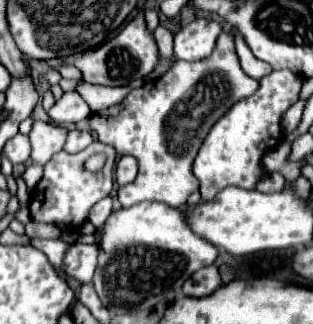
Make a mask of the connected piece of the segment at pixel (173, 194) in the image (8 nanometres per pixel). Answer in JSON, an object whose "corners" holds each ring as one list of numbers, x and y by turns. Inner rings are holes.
{"corners":[[233,31,219,35,211,57,203,61,175,61,159,79,133,89,119,105,91,115,91,131,101,143,117,149,119,155,133,155,139,161,139,175,133,183,119,187,119,203,131,207,141,201,161,201,181,207,199,189,191,167,195,153,207,137,207,129,243,97,255,93,259,81,245,75,235,53]]}

